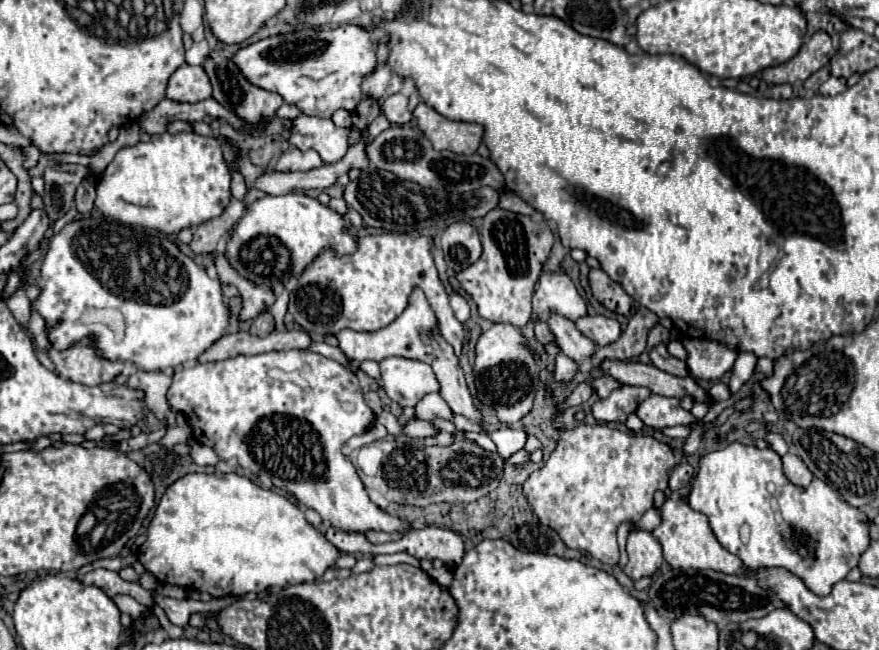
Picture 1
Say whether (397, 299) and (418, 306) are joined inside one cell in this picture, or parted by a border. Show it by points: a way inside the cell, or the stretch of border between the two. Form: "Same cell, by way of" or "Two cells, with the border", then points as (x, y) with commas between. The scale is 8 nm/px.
Two cells, with the border (352, 330), (374, 332), (388, 326), (405, 310), (413, 288), (418, 286), (423, 289), (427, 300), (434, 310), (441, 336), (454, 348)

